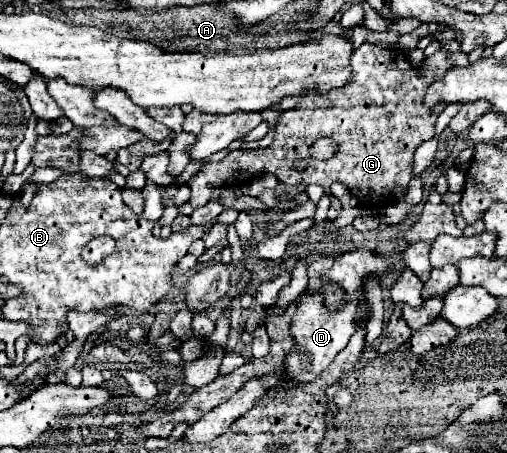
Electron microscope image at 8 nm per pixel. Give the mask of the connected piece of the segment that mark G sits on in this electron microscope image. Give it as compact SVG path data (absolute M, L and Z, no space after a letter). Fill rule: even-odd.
M377 44L359 46L351 56L353 74L347 88L335 88L325 94L309 92L297 108L283 112L283 118L275 128L275 138L271 146L257 150L233 150L223 160L207 162L191 178L189 186L193 194L191 200L179 208L179 214L191 214L197 206L201 206L203 188L251 180L263 172L275 174L279 182L287 186L323 186L323 180L339 180L365 206L387 202L385 194L395 184L409 184L413 176L413 154L419 144L435 136L435 120L445 108L435 106L431 110L425 110L423 96L425 90L435 80L441 80L453 64L447 62L447 52L443 50L425 58L425 64L427 68L425 72L421 72L421 68L409 68L407 58L399 50L381 48ZM323 136L339 142L339 154L327 162L309 158L309 146ZM297 160L307 160L309 166L299 172L293 168L293 162Z

